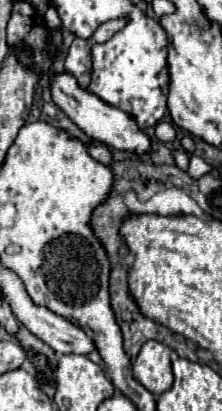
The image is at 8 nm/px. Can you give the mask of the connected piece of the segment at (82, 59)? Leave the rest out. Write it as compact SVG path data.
M75 38L73 44L67 50L67 58L65 58L65 72L77 78L77 84L81 88L89 86L91 80L91 44L87 40Z

